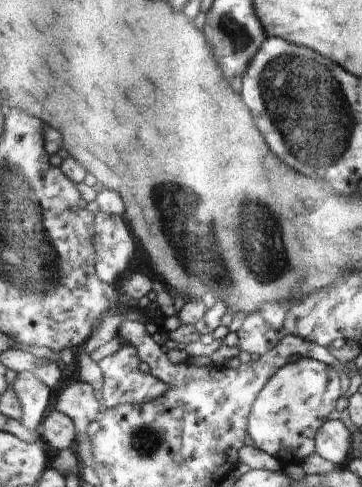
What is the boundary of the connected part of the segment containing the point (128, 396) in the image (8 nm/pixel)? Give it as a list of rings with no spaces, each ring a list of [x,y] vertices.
[[[124,344],[118,352],[98,362],[104,372],[104,388],[102,400],[104,406],[118,406],[122,402],[142,404],[150,402],[164,394],[164,382],[156,380],[150,374],[140,372],[140,362],[136,348],[132,344]]]

